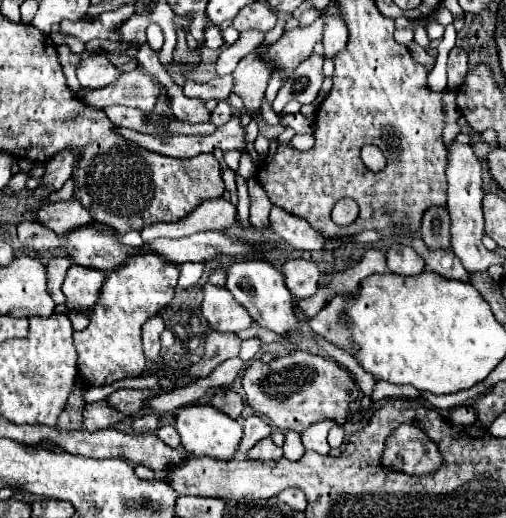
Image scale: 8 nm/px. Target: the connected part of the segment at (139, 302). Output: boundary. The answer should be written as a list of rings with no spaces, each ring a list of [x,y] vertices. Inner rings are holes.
[[[148,252],[132,256],[126,262],[126,268],[106,276],[100,298],[90,312],[90,324],[82,332],[74,332],[78,376],[86,386],[114,384],[116,380],[144,374],[146,358],[140,338],[142,324],[172,302],[176,280],[178,266],[166,264],[160,256]]]

